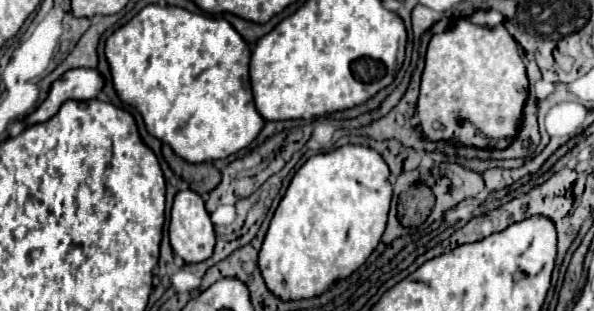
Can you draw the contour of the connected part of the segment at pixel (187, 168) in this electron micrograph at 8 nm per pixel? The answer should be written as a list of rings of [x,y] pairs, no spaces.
[[[162,145],[162,157],[166,159],[166,163],[170,165],[170,169],[180,175],[194,193],[206,197],[222,179],[220,171],[212,165],[212,163],[186,163],[182,157],[174,155],[174,151],[170,151],[168,145]]]

